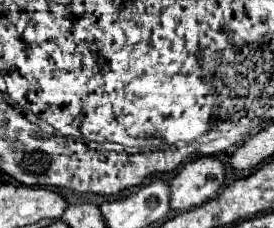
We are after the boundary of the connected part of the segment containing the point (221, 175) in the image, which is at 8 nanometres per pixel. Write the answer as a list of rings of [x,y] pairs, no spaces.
[[[215,156],[195,158],[171,180],[171,210],[185,212],[215,198],[227,178],[227,164]]]

